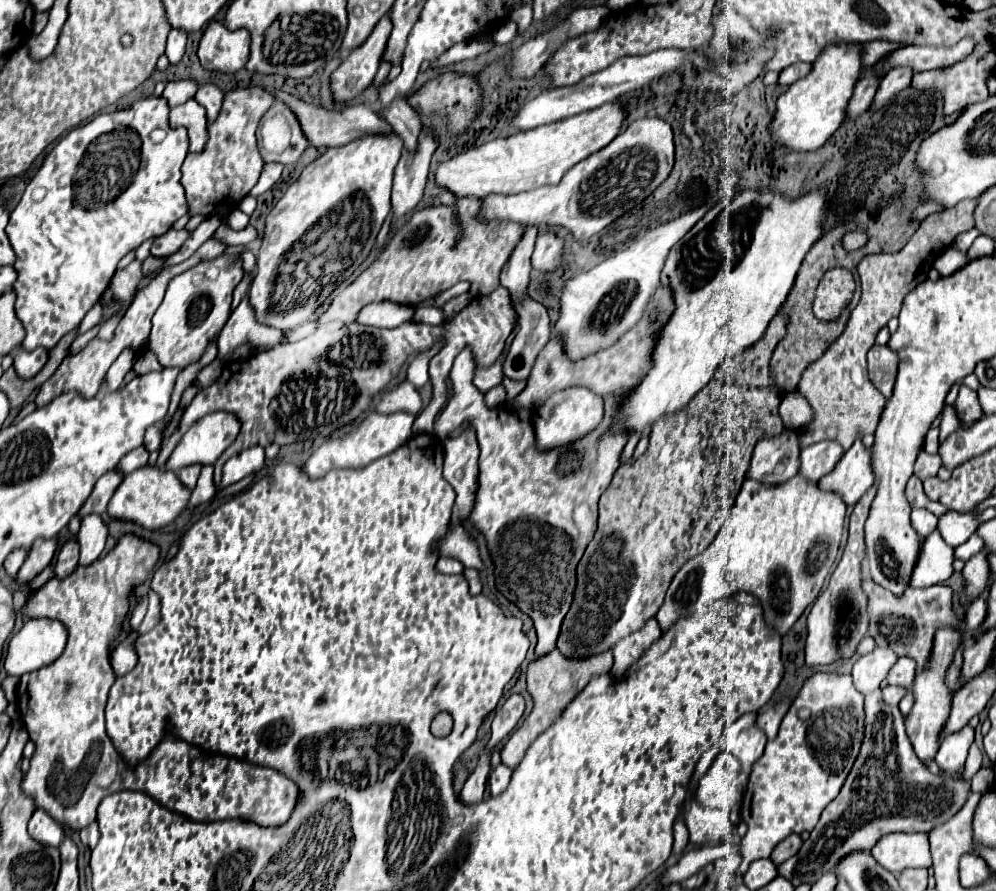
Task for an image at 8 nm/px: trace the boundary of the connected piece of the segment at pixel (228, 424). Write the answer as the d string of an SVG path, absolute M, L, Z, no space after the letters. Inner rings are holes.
M215 412L199 418L171 452L165 470L179 472L191 464L213 464L237 438L239 424L229 412Z

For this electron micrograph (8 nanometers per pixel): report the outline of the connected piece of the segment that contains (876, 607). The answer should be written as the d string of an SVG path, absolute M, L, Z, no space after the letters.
M865 580L863 584L867 596L869 596L869 636L875 638L877 646L881 648L893 648L899 656L909 656L917 662L917 674L921 668L925 668L925 660L929 658L929 648L933 644L933 632L941 624L953 624L957 620L953 612L953 590L945 584L935 584L929 588L909 588L905 590L905 596L895 598L885 588L873 584L871 580Z

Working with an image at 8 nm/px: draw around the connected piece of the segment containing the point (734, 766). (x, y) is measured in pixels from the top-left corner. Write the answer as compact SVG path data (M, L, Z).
M723 752L713 760L697 786L697 800L707 808L731 808L742 801L733 782L739 776L741 764L737 758L723 758Z

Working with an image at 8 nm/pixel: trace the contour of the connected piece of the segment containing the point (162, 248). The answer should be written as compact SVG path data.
M169 230L165 236L159 236L153 240L153 246L151 246L151 256L155 258L167 258L171 254L175 254L183 242L189 238L189 232L187 230Z

